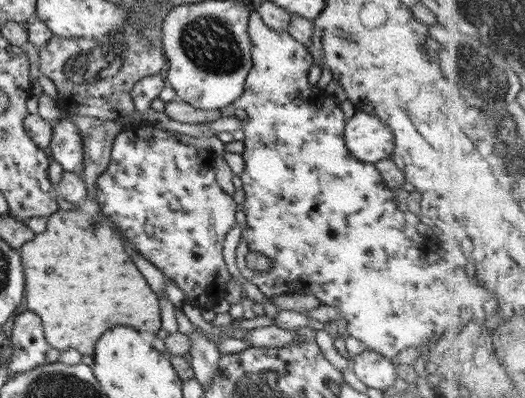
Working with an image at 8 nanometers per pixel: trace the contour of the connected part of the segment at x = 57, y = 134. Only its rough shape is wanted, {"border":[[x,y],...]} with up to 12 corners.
{"border":[[63,117],[51,128],[50,159],[81,174],[83,144]]}

